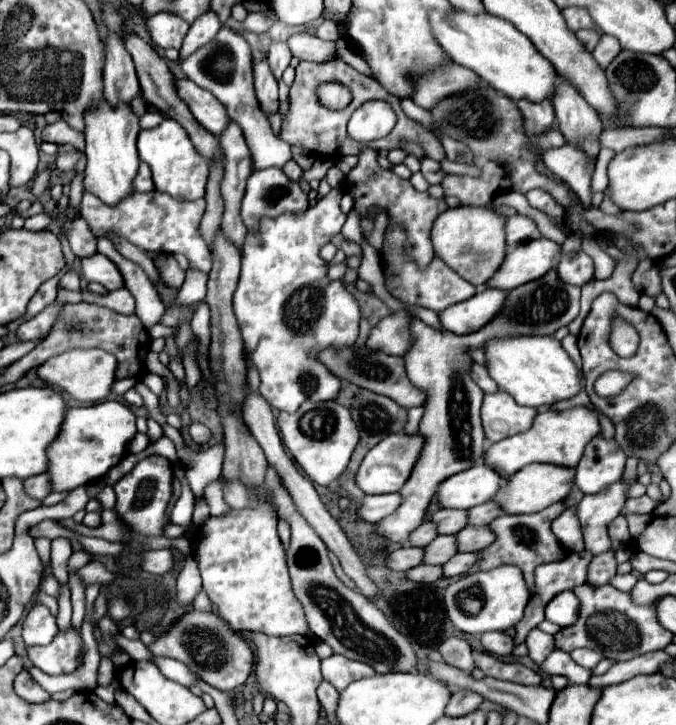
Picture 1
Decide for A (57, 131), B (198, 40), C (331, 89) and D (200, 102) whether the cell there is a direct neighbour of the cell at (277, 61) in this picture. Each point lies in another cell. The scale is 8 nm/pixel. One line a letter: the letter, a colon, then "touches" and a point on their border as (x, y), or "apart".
A: apart
B: apart
C: apart
D: apart

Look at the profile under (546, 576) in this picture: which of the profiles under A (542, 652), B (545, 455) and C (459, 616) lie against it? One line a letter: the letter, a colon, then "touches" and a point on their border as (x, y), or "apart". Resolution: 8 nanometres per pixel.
A: touches (528, 633)
B: apart
C: touches (524, 611)

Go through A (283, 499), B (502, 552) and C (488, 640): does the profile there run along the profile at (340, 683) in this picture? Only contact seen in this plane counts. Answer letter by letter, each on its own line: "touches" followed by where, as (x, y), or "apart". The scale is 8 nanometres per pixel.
A: touches (356, 660)
B: apart
C: apart

